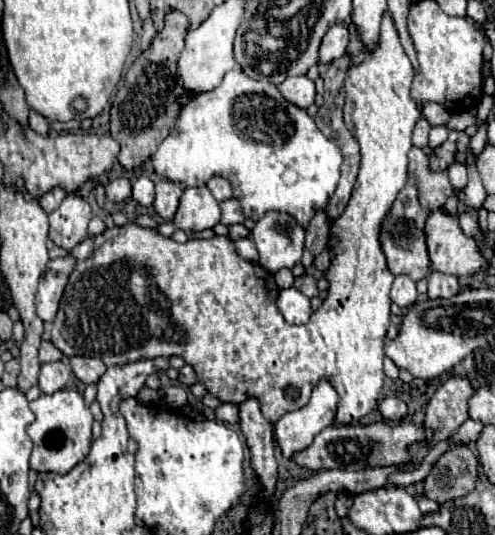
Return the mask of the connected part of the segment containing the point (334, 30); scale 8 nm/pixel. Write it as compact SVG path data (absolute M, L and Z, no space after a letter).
M335 24L327 30L323 36L321 48L319 48L319 62L321 64L331 64L333 60L341 58L347 52L349 44L349 30L345 24Z

